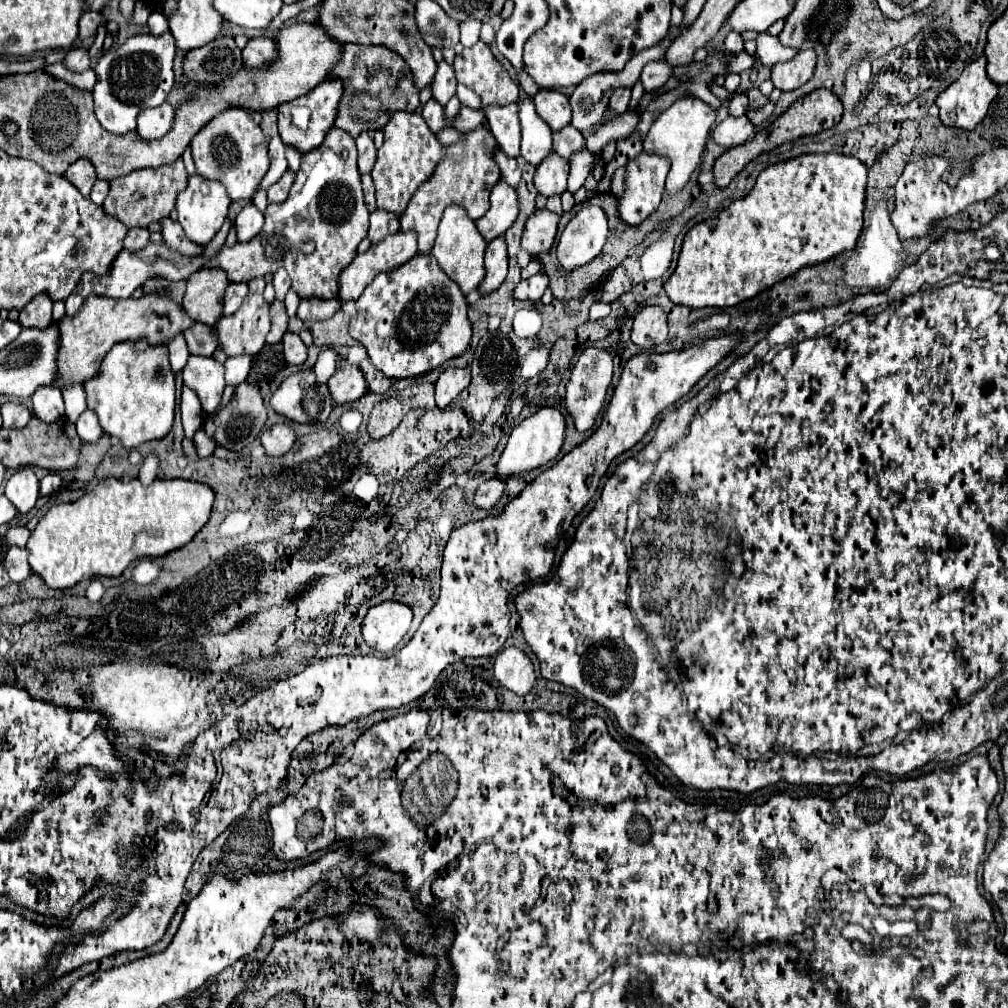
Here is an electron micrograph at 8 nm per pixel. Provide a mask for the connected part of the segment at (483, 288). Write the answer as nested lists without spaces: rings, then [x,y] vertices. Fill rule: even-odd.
[[[495,238],[495,242],[487,244],[487,252],[485,252],[485,268],[487,274],[483,278],[483,282],[479,284],[479,294],[487,296],[491,292],[495,292],[505,276],[507,276],[507,242],[503,238]]]

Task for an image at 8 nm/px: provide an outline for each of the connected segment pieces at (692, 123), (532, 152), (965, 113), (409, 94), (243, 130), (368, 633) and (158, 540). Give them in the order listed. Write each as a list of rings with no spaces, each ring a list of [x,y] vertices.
[[[681,98],[673,102],[667,110],[663,110],[657,116],[657,120],[651,124],[643,142],[643,150],[655,150],[657,154],[663,154],[671,160],[671,170],[665,186],[667,194],[675,194],[677,190],[681,190],[687,184],[693,170],[699,166],[701,154],[709,140],[711,126],[715,122],[715,114],[717,110],[713,110],[709,104],[705,104],[699,98]]]
[[[517,100],[519,120],[521,120],[521,158],[529,164],[539,164],[551,152],[551,128],[535,114],[533,102]]]
[[[985,56],[975,58],[975,62],[969,62],[961,76],[947,88],[943,90],[937,98],[935,104],[939,108],[939,118],[945,126],[955,126],[955,128],[963,128],[963,130],[973,130],[985,116],[989,110],[991,100],[997,96],[997,84],[993,84],[985,72]]]
[[[347,44],[327,78],[339,78],[343,82],[345,92],[339,102],[335,126],[347,130],[353,138],[365,130],[381,130],[399,110],[417,112],[419,108],[419,90],[415,90],[415,84],[411,82],[411,70],[407,70],[403,58],[397,58],[395,52],[389,52],[383,46]]]
[[[229,108],[215,116],[203,130],[195,134],[191,140],[191,152],[197,172],[203,178],[221,182],[231,200],[251,200],[271,162],[267,154],[267,140],[261,128],[243,108]]]
[[[395,600],[371,606],[361,622],[363,638],[375,650],[391,652],[409,630],[411,618],[411,608]]]
[[[117,478],[101,480],[93,490],[75,502],[55,504],[31,532],[27,542],[29,566],[51,588],[71,588],[83,578],[119,576],[131,562],[139,558],[155,558],[177,550],[191,542],[191,538],[207,524],[213,504],[213,490],[207,484],[191,480],[155,478],[151,484],[141,484],[139,478],[123,482]]]

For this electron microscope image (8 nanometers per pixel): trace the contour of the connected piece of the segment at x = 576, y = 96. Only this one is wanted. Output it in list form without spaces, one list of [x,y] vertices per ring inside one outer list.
[[[665,38],[659,46],[647,48],[647,50],[643,50],[643,52],[635,54],[635,58],[631,58],[631,62],[627,62],[627,66],[625,66],[621,72],[615,72],[615,74],[593,74],[591,78],[583,80],[583,82],[573,90],[573,94],[569,96],[569,104],[571,104],[571,126],[575,126],[575,128],[581,130],[581,132],[587,130],[587,128],[591,128],[591,126],[595,126],[595,124],[603,118],[603,112],[605,112],[605,108],[607,108],[607,102],[609,102],[611,94],[613,94],[619,86],[621,86],[621,88],[631,88],[631,86],[635,84],[635,80],[639,78],[643,66],[645,66],[647,62],[655,60],[655,58],[663,58],[663,56],[665,56],[665,50],[669,48],[669,44],[671,44],[671,40]]]

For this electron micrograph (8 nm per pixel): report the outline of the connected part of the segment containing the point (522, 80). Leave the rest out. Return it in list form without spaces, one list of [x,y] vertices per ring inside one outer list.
[[[517,72],[517,84],[521,86],[521,90],[527,94],[527,96],[531,96],[533,98],[533,94],[539,90],[539,86],[527,76],[527,72]]]

